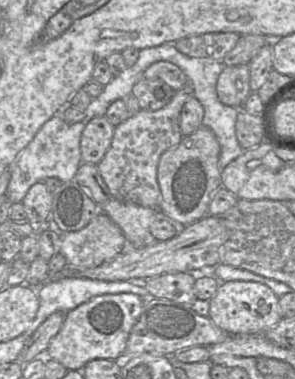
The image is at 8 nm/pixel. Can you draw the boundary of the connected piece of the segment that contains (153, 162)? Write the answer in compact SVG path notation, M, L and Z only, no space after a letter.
M190 85L176 91L171 101L155 111L140 109L124 122L115 126L111 145L97 164L98 171L113 198L123 202L159 209L161 191L157 179L161 155L177 146L183 135L179 119L185 102L193 96Z

